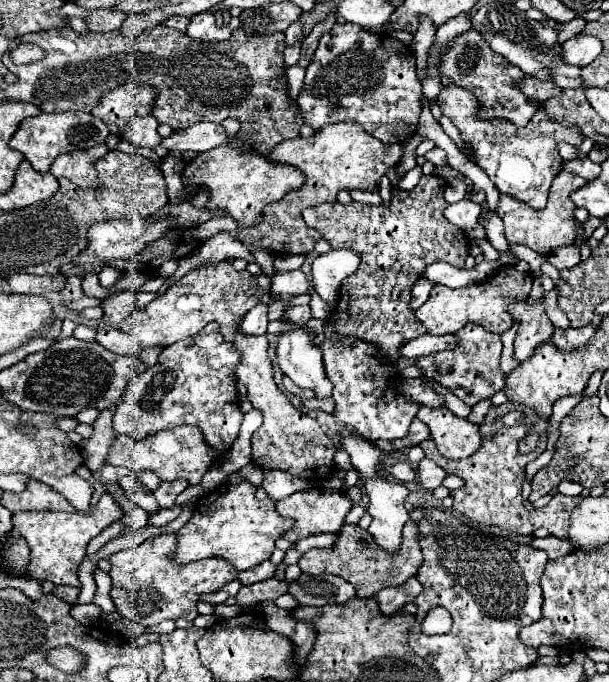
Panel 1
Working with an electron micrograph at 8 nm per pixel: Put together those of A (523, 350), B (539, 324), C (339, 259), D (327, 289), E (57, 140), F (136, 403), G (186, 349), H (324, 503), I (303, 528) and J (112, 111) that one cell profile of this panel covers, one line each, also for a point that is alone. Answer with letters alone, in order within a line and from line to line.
A B
C D
E
F G
H I
J

